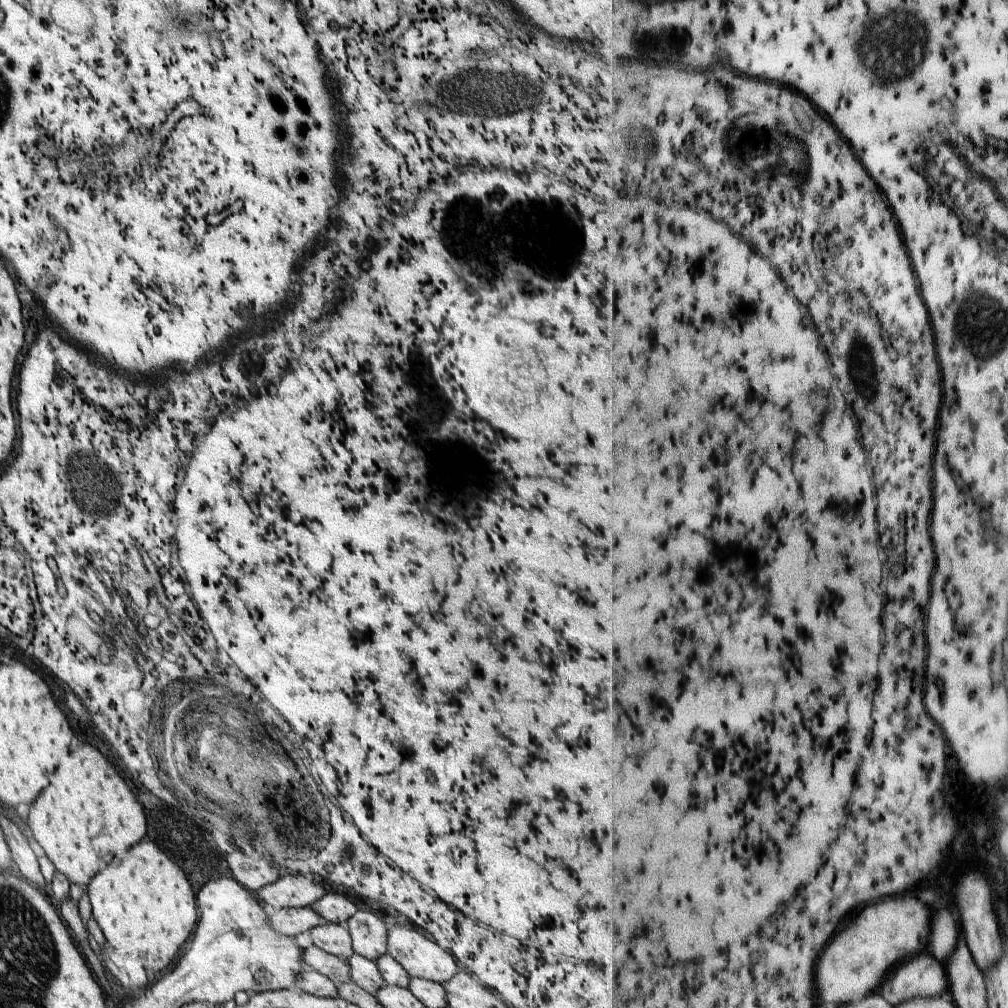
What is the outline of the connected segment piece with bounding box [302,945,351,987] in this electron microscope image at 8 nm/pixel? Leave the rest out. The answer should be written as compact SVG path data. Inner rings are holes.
M316 945L303 948L302 958L304 958L305 966L312 967L320 974L328 976L337 987L351 981L350 966L347 960L324 952Z

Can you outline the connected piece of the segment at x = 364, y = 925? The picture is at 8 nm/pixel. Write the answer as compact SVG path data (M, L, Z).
M358 909L346 926L352 938L352 948L372 961L380 956L388 955L388 923L373 912Z

